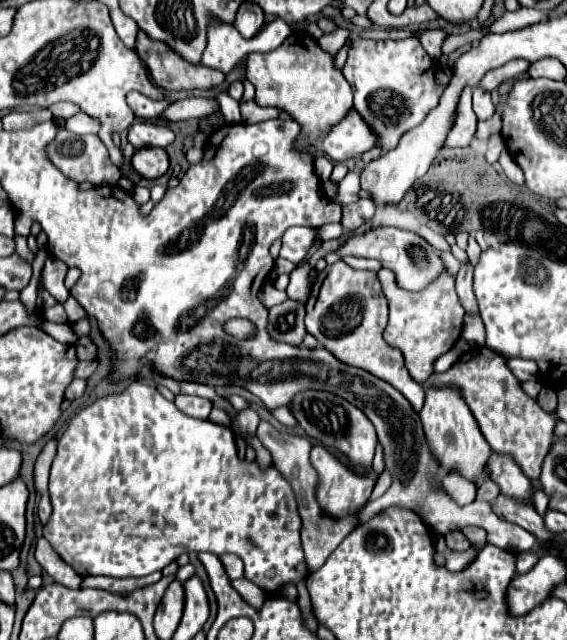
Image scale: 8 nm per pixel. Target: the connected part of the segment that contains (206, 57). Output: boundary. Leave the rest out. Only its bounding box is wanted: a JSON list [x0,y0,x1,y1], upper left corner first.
[202,22,260,74]

